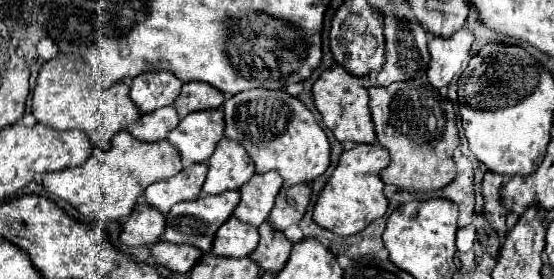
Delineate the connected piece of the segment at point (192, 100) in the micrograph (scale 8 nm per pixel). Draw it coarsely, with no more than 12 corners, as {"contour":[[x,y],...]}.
{"contour":[[201,81],[183,83],[173,107],[183,119],[221,107],[225,97]]}

